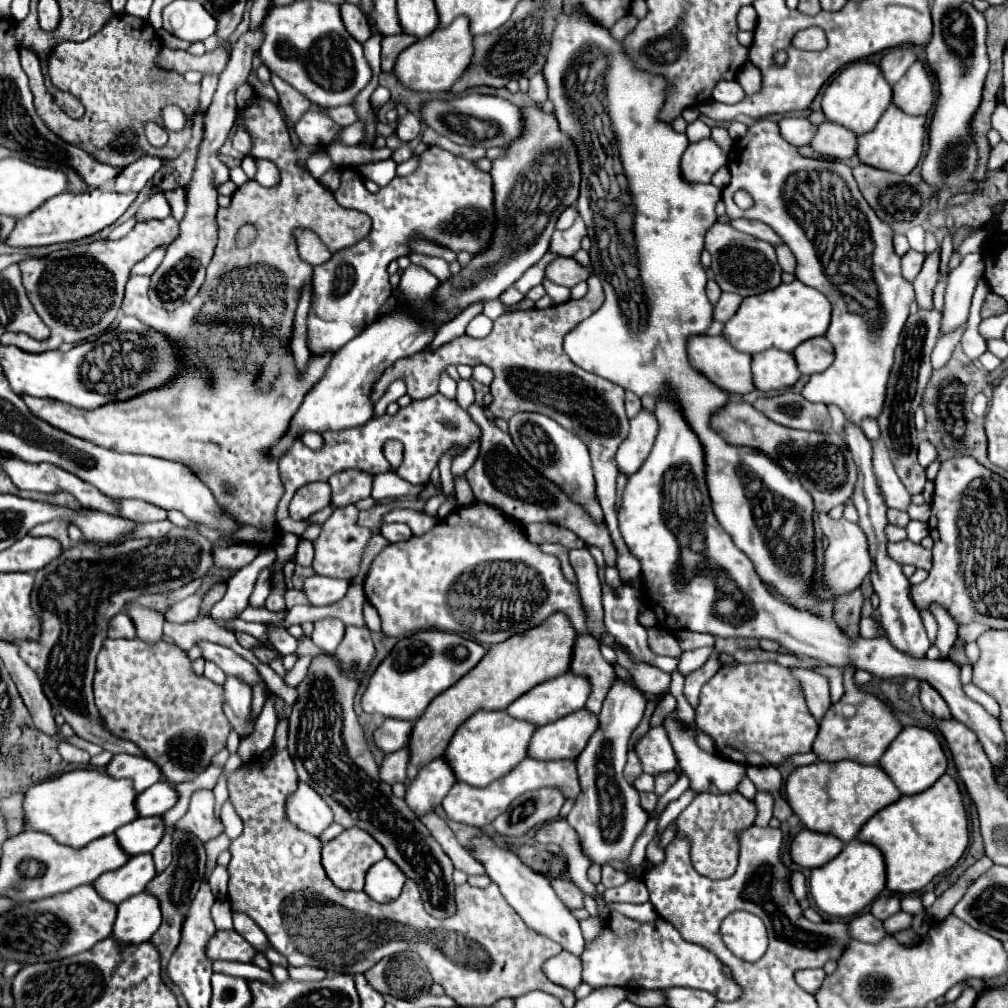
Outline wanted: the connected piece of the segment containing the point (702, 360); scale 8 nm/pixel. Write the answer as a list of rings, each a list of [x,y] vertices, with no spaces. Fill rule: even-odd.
[[[698,334],[688,338],[688,360],[690,364],[704,374],[712,384],[716,384],[722,390],[734,392],[734,394],[746,394],[754,390],[752,378],[750,378],[750,354],[734,350],[730,342],[726,342],[722,336],[708,336],[708,334]]]

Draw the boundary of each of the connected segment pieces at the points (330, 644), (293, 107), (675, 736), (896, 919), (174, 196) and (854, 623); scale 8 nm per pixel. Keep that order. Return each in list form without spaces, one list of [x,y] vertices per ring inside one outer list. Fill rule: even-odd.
[[[322,618],[314,622],[312,642],[326,654],[334,654],[344,638],[344,622],[338,618]]]
[[[272,72],[272,86],[276,88],[278,92],[278,98],[280,98],[280,106],[288,118],[288,124],[290,128],[302,118],[302,114],[310,108],[310,102],[306,98],[302,98],[300,92],[296,92],[294,88],[290,88],[284,80],[280,80],[274,72]]]
[[[668,714],[668,716],[664,718],[664,728],[668,730],[668,736],[670,736],[670,740],[672,740],[676,758],[680,760],[682,772],[688,774],[690,786],[692,786],[694,790],[698,790],[698,792],[714,792],[714,794],[722,794],[722,792],[736,790],[736,784],[746,776],[746,766],[742,766],[742,764],[738,764],[738,762],[730,762],[730,760],[724,762],[720,756],[710,754],[710,752],[704,752],[702,748],[698,748],[698,744],[694,742],[694,732],[682,728],[680,724],[676,724],[672,714]]]
[[[898,912],[898,914],[894,914],[894,916],[890,916],[890,918],[886,918],[884,920],[884,926],[886,926],[886,930],[890,930],[892,934],[896,934],[898,930],[906,930],[906,928],[912,928],[912,914],[908,914],[908,912]]]
[[[176,188],[176,190],[166,192],[166,198],[172,206],[172,216],[180,222],[186,214],[186,192],[184,192],[184,188]]]
[[[854,590],[842,598],[836,600],[838,606],[834,606],[834,620],[848,636],[858,636],[858,620],[860,620],[860,606],[862,606],[862,594],[860,590]]]

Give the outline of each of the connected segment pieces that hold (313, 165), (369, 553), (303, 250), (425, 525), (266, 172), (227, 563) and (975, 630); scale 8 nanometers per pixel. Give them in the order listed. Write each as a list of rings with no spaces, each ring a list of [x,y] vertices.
[[[326,148],[314,152],[306,164],[308,164],[308,170],[312,172],[312,176],[316,176],[316,178],[320,178],[322,174],[326,174],[332,168],[332,160],[330,160]]]
[[[374,534],[374,540],[370,540],[370,546],[366,548],[366,554],[362,556],[362,566],[360,566],[358,578],[354,578],[352,584],[356,584],[356,582],[364,582],[364,578],[366,578],[366,574],[368,574],[368,570],[370,570],[372,560],[374,560],[386,546],[390,546],[390,544],[392,544],[392,542],[386,540],[386,538],[382,538],[382,534]]]
[[[296,228],[294,230],[294,240],[298,246],[298,254],[302,260],[306,260],[308,264],[316,266],[322,264],[330,258],[330,250],[326,248],[326,244],[318,238],[318,234],[314,234],[312,230],[304,230],[304,228]]]
[[[394,508],[390,512],[386,512],[382,516],[382,522],[384,524],[392,524],[392,522],[404,522],[410,526],[410,530],[416,534],[416,536],[422,536],[426,534],[434,524],[436,520],[426,516],[424,512],[418,512],[418,510],[410,510],[410,508]]]
[[[256,160],[256,166],[258,166],[256,180],[262,186],[274,186],[274,184],[278,184],[280,174],[276,172],[276,166],[272,162],[268,162],[268,160]]]
[[[238,544],[238,546],[230,546],[226,550],[214,548],[214,556],[216,556],[214,564],[222,566],[222,568],[240,570],[240,568],[244,568],[246,564],[250,564],[256,558],[258,550],[260,548],[254,546],[254,544]]]
[[[972,623],[967,626],[961,626],[958,629],[958,633],[965,643],[968,643],[976,641],[981,634],[989,629],[988,626],[984,626],[983,624]]]

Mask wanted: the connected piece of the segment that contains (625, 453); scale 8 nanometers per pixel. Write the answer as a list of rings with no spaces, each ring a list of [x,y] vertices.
[[[642,408],[630,420],[630,434],[622,442],[622,446],[616,454],[620,472],[630,476],[644,464],[644,460],[648,458],[648,454],[654,446],[656,434],[658,434],[658,422],[654,418],[654,412],[648,412],[646,408]]]

